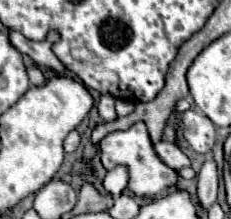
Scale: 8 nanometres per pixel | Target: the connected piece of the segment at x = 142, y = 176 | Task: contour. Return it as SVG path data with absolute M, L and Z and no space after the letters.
M142 122L132 124L128 130L110 132L100 142L100 160L102 160L102 166L106 170L112 170L116 166L126 166L126 170L128 170L128 190L134 196L140 196L140 198L148 198L150 200L150 198L160 196L162 192L166 192L168 188L174 188L178 184L178 172L172 170L170 166L166 166L158 158L156 150L152 148L152 140L150 140L148 128Z

